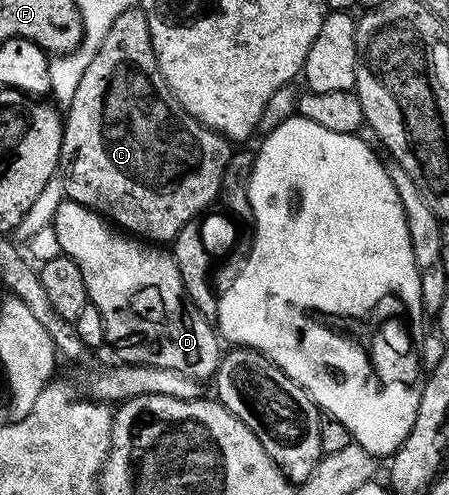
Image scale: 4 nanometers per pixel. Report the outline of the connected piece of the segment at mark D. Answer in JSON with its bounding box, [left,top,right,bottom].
[53,198,220,381]

